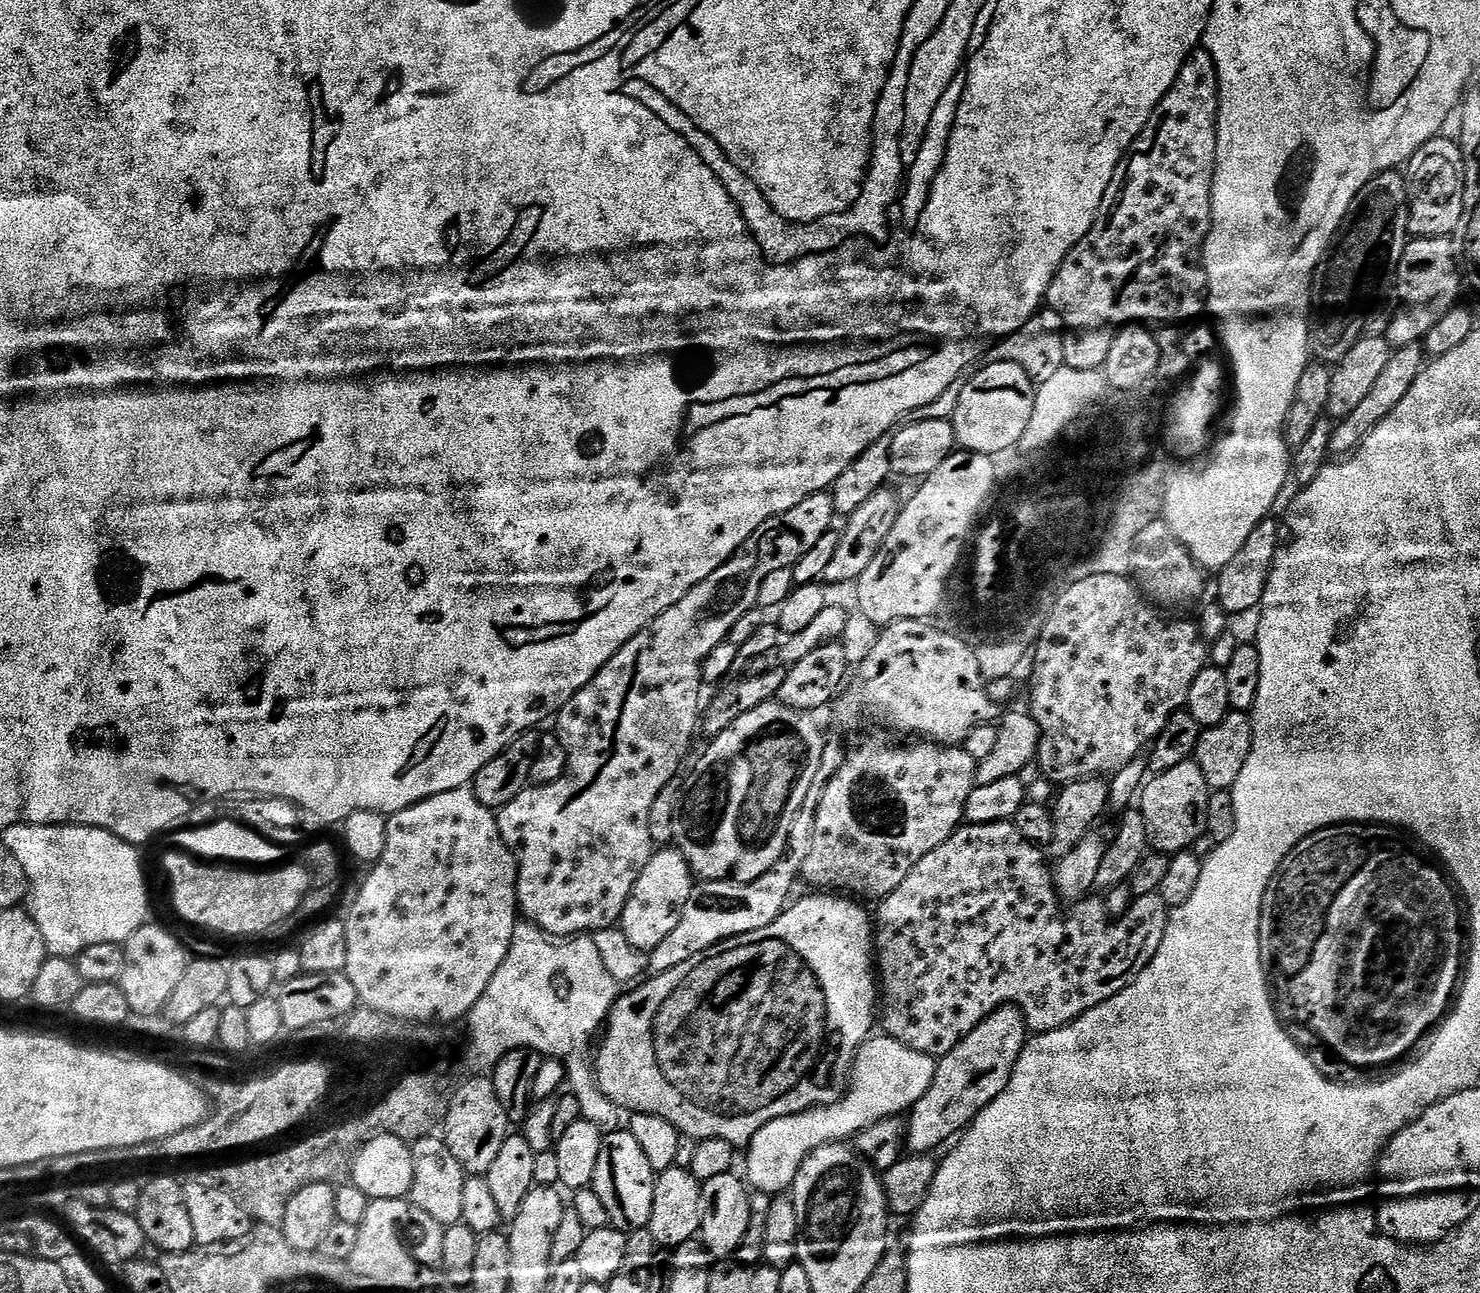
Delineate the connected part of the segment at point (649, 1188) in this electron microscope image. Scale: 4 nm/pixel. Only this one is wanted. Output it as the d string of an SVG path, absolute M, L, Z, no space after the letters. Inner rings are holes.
M630 1130L609 1132L604 1136L602 1150L598 1154L598 1166L594 1169L591 1188L606 1205L611 1227L629 1233L633 1228L646 1228L654 1206L654 1186L657 1173L653 1172L638 1138Z

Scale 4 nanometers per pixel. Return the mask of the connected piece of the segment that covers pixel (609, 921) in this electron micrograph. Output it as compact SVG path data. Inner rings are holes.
M822 491L815 492L810 498L798 502L798 506L794 506L794 510L780 512L774 518L762 522L762 526L758 526L758 530L754 530L754 534L750 534L750 538L746 538L746 542L734 556L731 556L722 566L718 566L718 570L714 570L714 574L710 574L710 578L698 582L698 586L694 586L694 590L690 590L690 594L686 594L686 598L682 598L682 602L678 602L673 608L666 610L657 620L643 628L626 646L622 646L622 650L618 650L618 654L614 654L614 658L610 658L610 662L606 662L606 666L602 666L602 670L598 670L596 677L586 686L582 686L582 690L578 690L578 694L574 694L574 698L570 698L570 702L566 702L566 706L560 708L554 720L556 723L554 732L559 736L562 746L566 746L568 751L568 769L565 770L564 776L558 778L558 782L537 784L525 788L522 794L518 794L518 798L514 798L514 802L510 802L496 812L498 830L508 849L516 855L516 869L518 870L516 902L519 911L549 936L571 938L581 934L595 934L604 928L619 925L620 916L630 898L630 890L634 890L634 882L638 882L642 870L646 870L646 862L650 862L654 851L650 838L650 809L654 806L654 798L658 798L658 794L662 794L662 786L666 786L666 782L677 779L676 771L679 770L680 763L683 762L684 755L687 754L696 732L698 736L698 725L702 720L700 688L702 689L704 679L704 663L706 658L710 658L710 650L714 650L714 646L718 646L723 640L731 637L734 625L737 624L738 618L742 618L742 614L757 607L758 590L762 590L762 582L766 578L766 574L774 574L774 570L783 568L792 569L800 561L802 554L806 554L818 543L818 538L822 538L822 534L833 531L832 523L835 520L838 520L838 513L832 497L827 491Z

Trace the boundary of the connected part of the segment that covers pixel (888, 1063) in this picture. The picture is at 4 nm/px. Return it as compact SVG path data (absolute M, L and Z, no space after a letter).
M876 1034L865 1040L864 1045L856 1051L848 1092L841 1100L809 1108L807 1112L793 1116L780 1116L766 1122L766 1126L754 1134L746 1149L747 1183L758 1192L787 1193L796 1181L802 1162L814 1150L827 1144L847 1141L868 1125L876 1124L888 1116L900 1116L905 1110L911 1109L931 1086L935 1063L933 1057L910 1050L886 1034Z

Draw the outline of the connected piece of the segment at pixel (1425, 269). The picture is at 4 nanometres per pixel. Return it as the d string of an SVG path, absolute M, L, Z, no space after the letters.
M1439 236L1438 238L1415 238L1409 239L1404 253L1400 259L1400 265L1396 267L1394 273L1394 284L1396 280L1396 292L1400 295L1400 305L1396 308L1394 315L1388 321L1388 330L1386 339L1393 349L1405 348L1411 344L1420 344L1424 335L1428 333L1438 323L1438 318L1446 314L1451 308L1457 307L1460 296L1460 280L1462 284L1462 272L1456 269L1456 260L1458 264L1458 252L1452 249L1451 239Z

